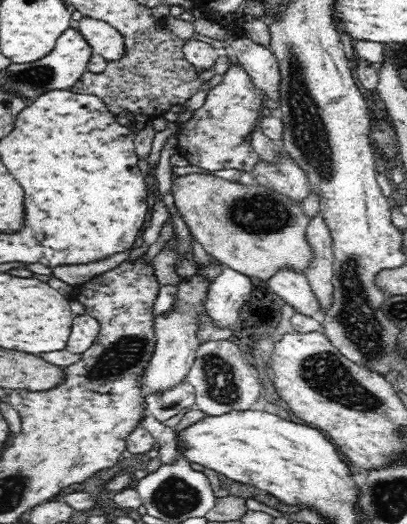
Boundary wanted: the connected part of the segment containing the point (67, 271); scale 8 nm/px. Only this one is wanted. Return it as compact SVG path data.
M130 250L115 253L108 257L108 259L96 263L59 265L54 267L52 272L54 273L54 278L77 288L88 280L94 279L96 275L102 275L103 272L118 267L118 264L124 263L127 258L130 258Z

